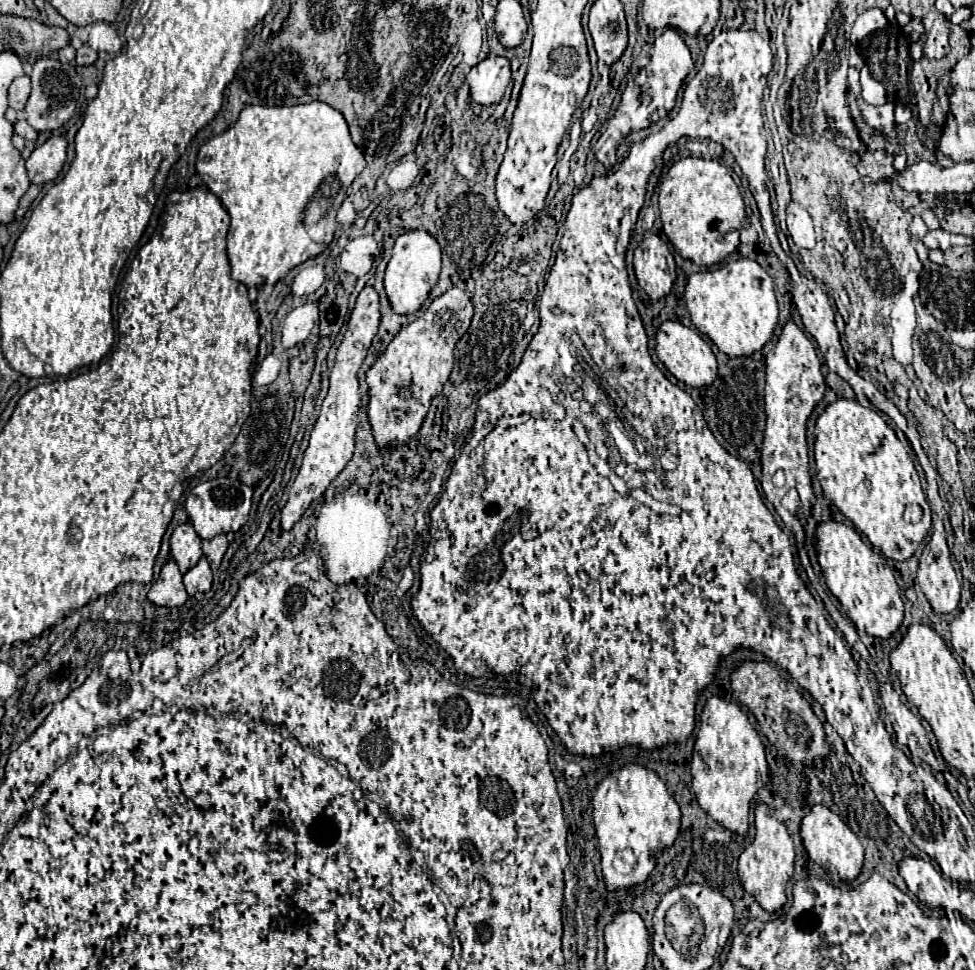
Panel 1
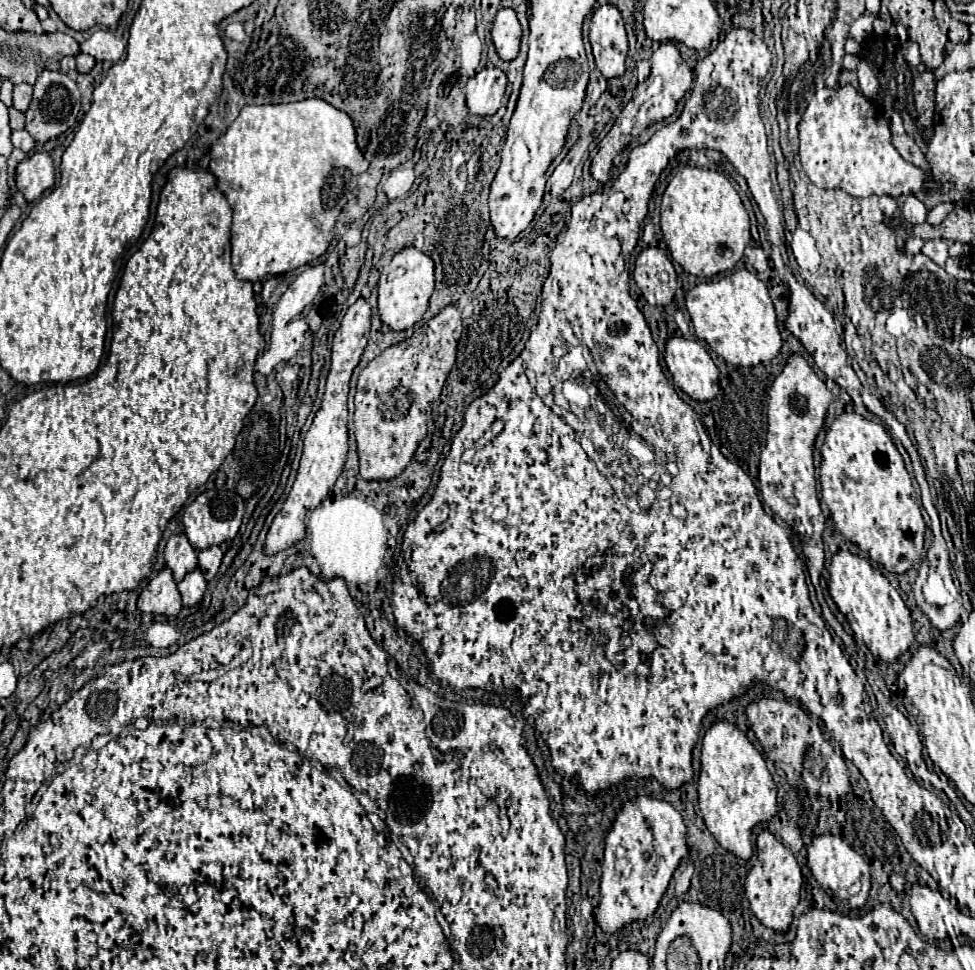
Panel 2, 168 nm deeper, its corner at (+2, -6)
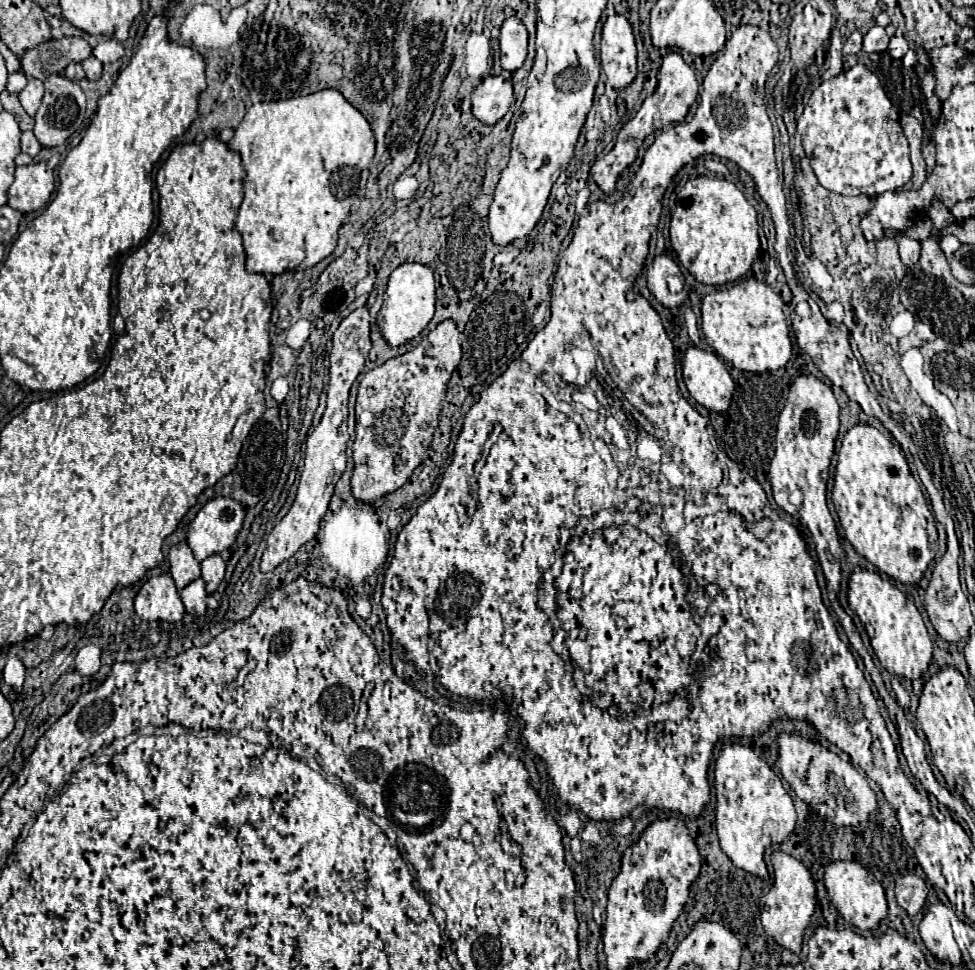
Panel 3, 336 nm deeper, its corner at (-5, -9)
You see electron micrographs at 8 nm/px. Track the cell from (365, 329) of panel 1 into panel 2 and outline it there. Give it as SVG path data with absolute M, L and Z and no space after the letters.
M357 299L345 313L341 327L335 331L333 347L331 347L331 367L325 385L323 403L303 439L303 455L297 471L297 479L285 499L283 509L275 515L267 539L265 539L265 555L275 555L279 551L289 549L297 541L305 537L305 515L311 507L317 507L335 485L335 479L341 475L345 459L347 459L347 395L349 395L349 379L353 369L359 365L361 353L369 339L371 327L371 307L365 299Z

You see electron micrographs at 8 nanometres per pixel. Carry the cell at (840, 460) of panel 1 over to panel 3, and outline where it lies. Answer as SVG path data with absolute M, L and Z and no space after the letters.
M868 424L852 426L838 452L832 502L854 550L902 584L920 582L938 552L934 516L910 474L900 444Z

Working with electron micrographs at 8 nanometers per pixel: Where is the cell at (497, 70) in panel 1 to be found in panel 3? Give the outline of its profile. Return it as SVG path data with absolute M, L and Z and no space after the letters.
M504 76L484 78L472 92L472 114L482 122L494 126L512 104L512 82Z

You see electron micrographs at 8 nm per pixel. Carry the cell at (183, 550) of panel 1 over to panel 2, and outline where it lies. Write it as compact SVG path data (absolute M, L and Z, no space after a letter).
M173 535L167 545L165 545L165 561L167 567L173 571L173 579L179 583L189 571L197 569L197 553L191 547L191 543L187 541L187 537L181 535Z

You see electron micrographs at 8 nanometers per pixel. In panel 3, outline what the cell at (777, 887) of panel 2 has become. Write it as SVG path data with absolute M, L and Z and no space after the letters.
M776 850L776 852L772 852L770 862L774 866L774 884L758 900L762 926L764 926L766 934L772 936L782 948L788 948L788 950L800 954L802 936L804 936L804 930L806 930L810 916L814 914L814 906L816 906L814 880L810 876L808 868L802 862L798 862L796 858L792 858L790 854Z

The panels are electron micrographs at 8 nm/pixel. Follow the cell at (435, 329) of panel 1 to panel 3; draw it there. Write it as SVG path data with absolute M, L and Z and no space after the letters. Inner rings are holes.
M452 320L440 322L426 338L422 338L420 348L410 350L402 356L390 358L382 366L370 370L364 374L360 388L358 388L358 400L356 400L356 440L354 440L354 476L352 476L352 494L362 502L374 502L406 484L406 480L412 476L414 468L422 464L422 460L428 454L428 446L432 442L432 434L438 428L438 414L442 410L442 400L446 398L446 384L452 376L452 372L460 364L462 348L460 348L460 330ZM370 412L374 416L374 422L370 426L360 424L360 414Z

